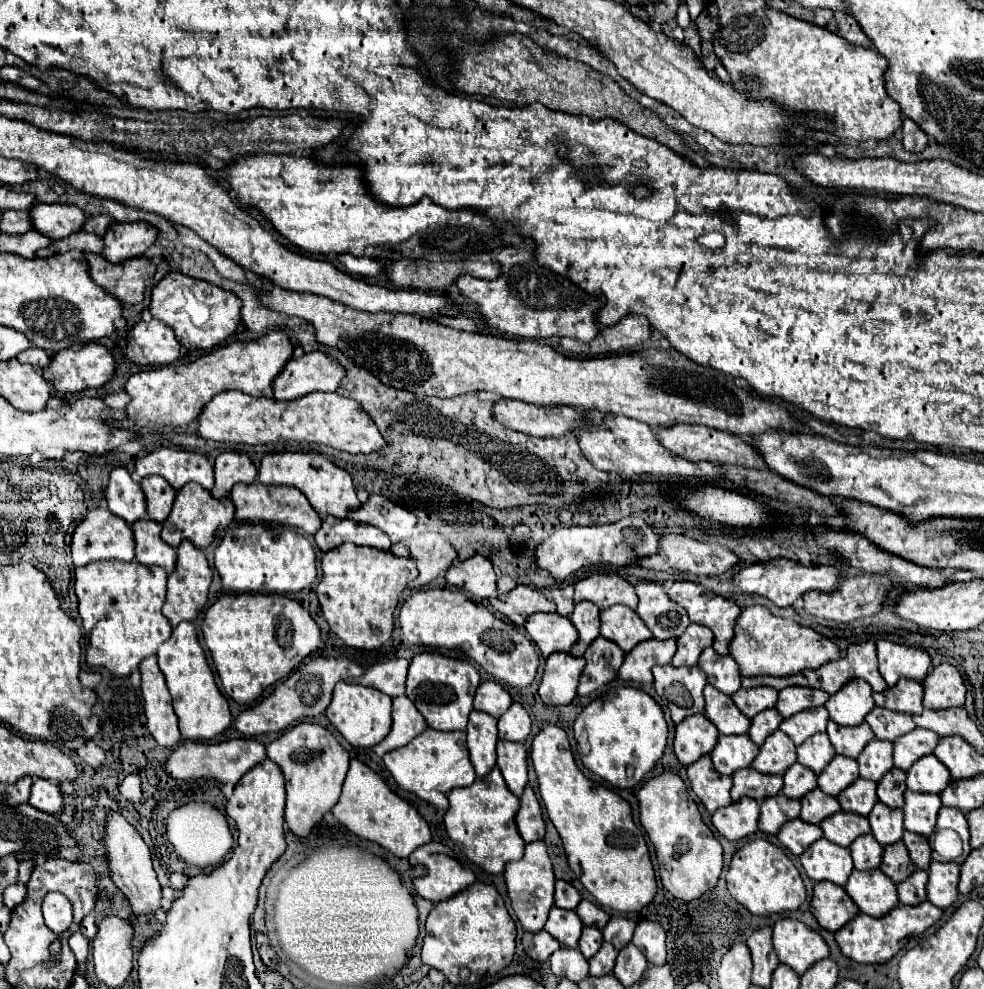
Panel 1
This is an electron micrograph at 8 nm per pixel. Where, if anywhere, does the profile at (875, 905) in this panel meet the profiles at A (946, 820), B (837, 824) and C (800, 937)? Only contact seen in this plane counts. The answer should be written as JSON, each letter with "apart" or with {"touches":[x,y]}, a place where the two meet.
{"A":"apart","B":"apart","C":"apart"}

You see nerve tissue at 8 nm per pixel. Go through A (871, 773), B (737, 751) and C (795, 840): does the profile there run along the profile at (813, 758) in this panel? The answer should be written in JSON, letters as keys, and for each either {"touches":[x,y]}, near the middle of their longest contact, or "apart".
{"A":"apart","B":"apart","C":"apart"}

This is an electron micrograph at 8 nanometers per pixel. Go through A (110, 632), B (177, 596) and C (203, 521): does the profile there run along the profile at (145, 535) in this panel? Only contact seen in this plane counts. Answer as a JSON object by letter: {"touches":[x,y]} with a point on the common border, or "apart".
{"A":{"touches":[152,564]},"B":{"touches":[175,561]},"C":{"touches":[164,540]}}

